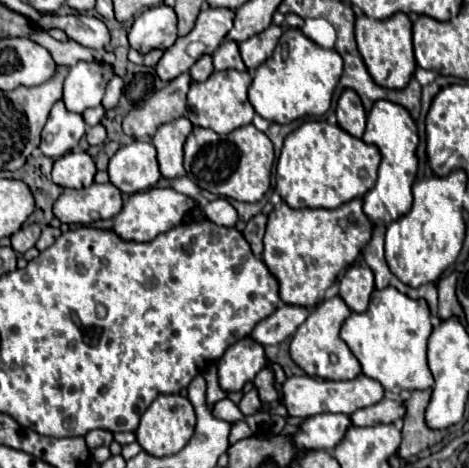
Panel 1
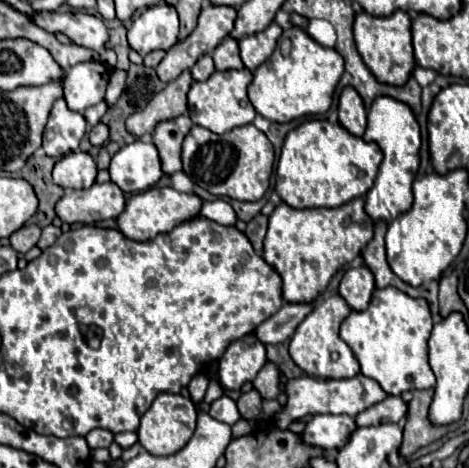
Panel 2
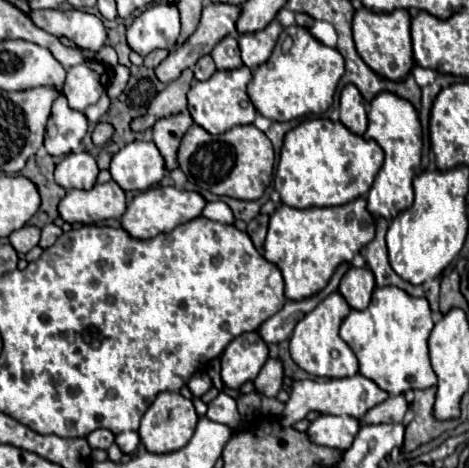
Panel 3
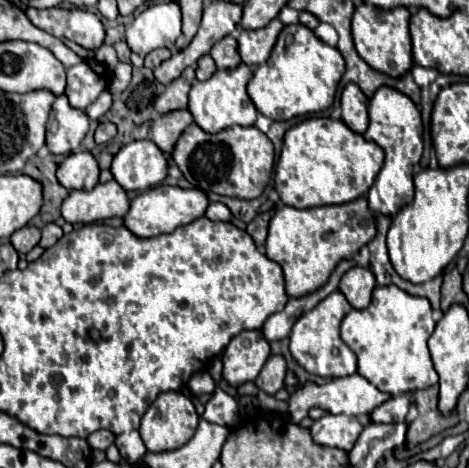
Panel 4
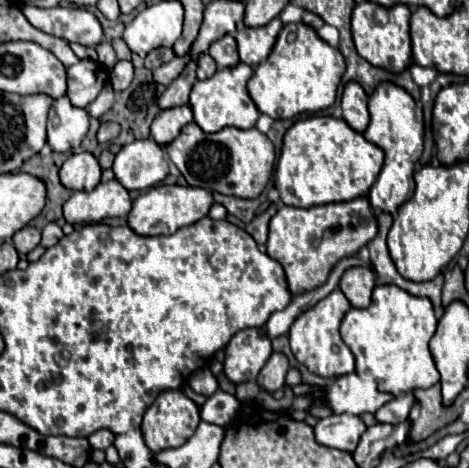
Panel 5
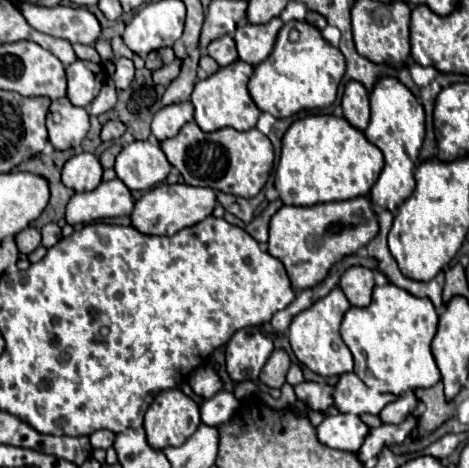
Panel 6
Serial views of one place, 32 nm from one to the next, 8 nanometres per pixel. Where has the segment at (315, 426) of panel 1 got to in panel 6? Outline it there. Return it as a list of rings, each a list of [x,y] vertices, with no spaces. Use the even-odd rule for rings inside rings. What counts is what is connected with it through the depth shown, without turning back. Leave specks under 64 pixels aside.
[[[336,414],[336,416],[326,416],[318,428],[318,440],[330,448],[336,450],[348,450],[356,452],[360,444],[364,442],[364,436],[368,434],[368,426],[352,414]]]

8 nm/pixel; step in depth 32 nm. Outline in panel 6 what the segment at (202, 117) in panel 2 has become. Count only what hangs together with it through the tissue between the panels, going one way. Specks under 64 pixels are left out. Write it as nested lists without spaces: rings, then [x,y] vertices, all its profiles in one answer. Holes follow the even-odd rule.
[[[238,60],[232,66],[220,68],[210,78],[196,82],[190,102],[194,106],[194,120],[204,132],[216,132],[226,126],[232,126],[236,130],[250,130],[256,126],[260,110],[254,104],[252,96],[248,94],[248,88],[246,88],[252,72],[254,72],[254,68],[250,64]]]

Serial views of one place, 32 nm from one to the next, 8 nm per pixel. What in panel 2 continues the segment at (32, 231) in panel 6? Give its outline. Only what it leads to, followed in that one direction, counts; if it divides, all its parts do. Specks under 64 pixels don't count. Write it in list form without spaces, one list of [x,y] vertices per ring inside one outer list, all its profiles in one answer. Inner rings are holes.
[[[30,224],[30,226],[24,226],[24,228],[16,230],[16,232],[10,236],[10,244],[12,244],[12,248],[14,248],[16,252],[24,254],[24,252],[28,252],[32,246],[36,246],[38,238],[40,238],[40,226]]]

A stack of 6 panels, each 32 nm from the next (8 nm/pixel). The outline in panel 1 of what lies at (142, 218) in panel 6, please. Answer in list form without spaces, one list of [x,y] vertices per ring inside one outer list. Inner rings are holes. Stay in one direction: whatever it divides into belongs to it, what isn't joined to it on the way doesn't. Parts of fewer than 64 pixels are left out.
[[[150,188],[144,192],[132,194],[124,202],[122,210],[112,220],[114,222],[112,230],[126,242],[148,242],[148,240],[154,240],[158,234],[168,232],[170,228],[178,226],[194,206],[198,206],[198,204],[192,198],[180,194],[172,188]]]

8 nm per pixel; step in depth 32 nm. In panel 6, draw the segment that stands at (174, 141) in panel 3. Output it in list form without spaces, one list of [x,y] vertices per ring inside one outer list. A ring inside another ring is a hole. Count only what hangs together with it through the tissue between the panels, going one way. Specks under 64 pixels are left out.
[[[190,102],[164,106],[152,120],[152,134],[158,142],[168,140],[168,138],[176,136],[180,132],[180,128],[186,122],[190,122],[192,118],[194,118],[194,108]]]

